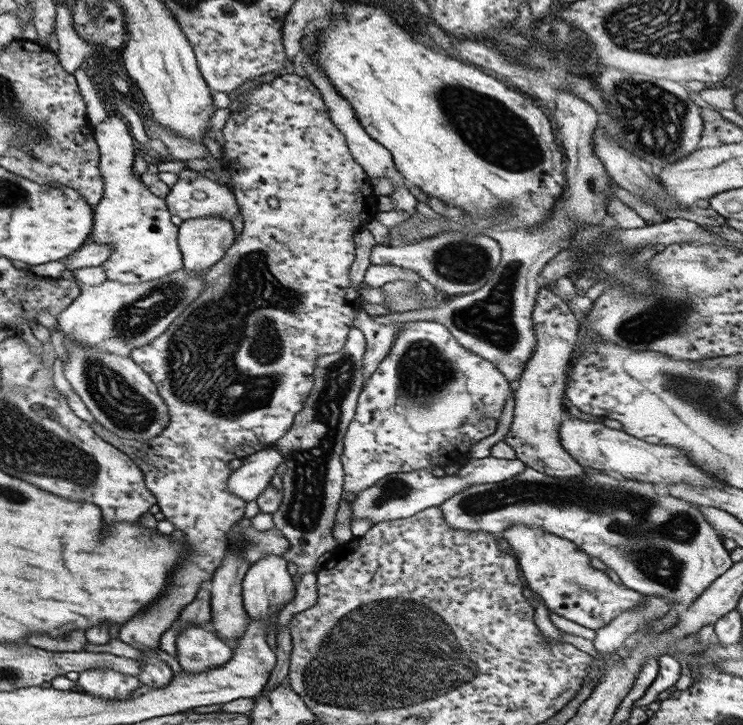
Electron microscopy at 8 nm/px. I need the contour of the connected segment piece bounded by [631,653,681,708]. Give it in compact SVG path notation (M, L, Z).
M669 654L659 655L658 659L658 673L655 680L647 687L643 696L639 700L633 702L631 708L639 707L641 705L648 705L650 702L657 700L657 694L671 688L677 682L680 675L681 666L675 660L675 657Z

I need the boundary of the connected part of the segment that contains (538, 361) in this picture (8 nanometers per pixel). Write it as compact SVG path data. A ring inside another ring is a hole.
M539 288L535 295L531 320L535 348L517 379L519 387L512 396L515 403L513 420L502 441L514 450L515 459L524 463L526 468L561 480L579 480L585 468L565 452L558 435L559 424L565 413L561 401L566 386L566 369L577 347L578 320L567 303L545 288Z

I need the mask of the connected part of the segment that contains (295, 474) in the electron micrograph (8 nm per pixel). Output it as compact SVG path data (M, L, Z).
M351 327L349 329L349 332L347 333L345 344L343 344L343 348L341 350L337 350L337 352L333 354L327 354L321 358L318 358L315 360L315 372L313 373L313 388L311 388L310 393L307 395L307 398L304 400L305 404L303 404L302 410L299 410L298 414L295 414L293 418L293 424L291 424L290 428L287 429L283 436L279 439L277 439L271 446L279 451L279 454L284 458L282 465L283 467L280 469L280 477L282 480L282 501L279 505L279 508L275 510L274 513L271 513L272 516L272 523L274 524L274 528L281 533L288 541L289 546L288 549L282 554L281 558L286 562L293 562L293 564L296 564L297 571L294 575L291 576L291 581L293 582L293 587L297 588L297 583L299 580L299 575L303 573L308 573L312 571L313 563L315 563L317 560L322 560L322 558L329 553L329 551L332 550L332 548L335 545L339 545L338 542L334 541L334 538L332 537L331 531L332 531L332 525L334 524L334 514L337 510L337 506L339 506L339 503L341 500L339 499L339 494L341 494L342 491L342 481L343 481L343 471L340 461L340 454L342 453L342 440L347 428L347 425L349 425L349 422L351 422L351 419L353 419L353 414L355 411L355 404L358 399L358 394L361 391L363 378L361 378L361 360L365 351L366 343L365 339L363 339L363 334L361 334L361 331L357 327Z

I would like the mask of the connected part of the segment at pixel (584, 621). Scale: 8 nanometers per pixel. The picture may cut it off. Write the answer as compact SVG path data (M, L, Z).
M511 525L503 529L497 537L509 544L509 552L514 554L519 575L531 592L543 599L549 613L558 614L583 628L598 630L611 622L619 613L631 610L644 602L644 596L616 584L607 575L589 565L590 556L579 547L545 530L523 525Z

